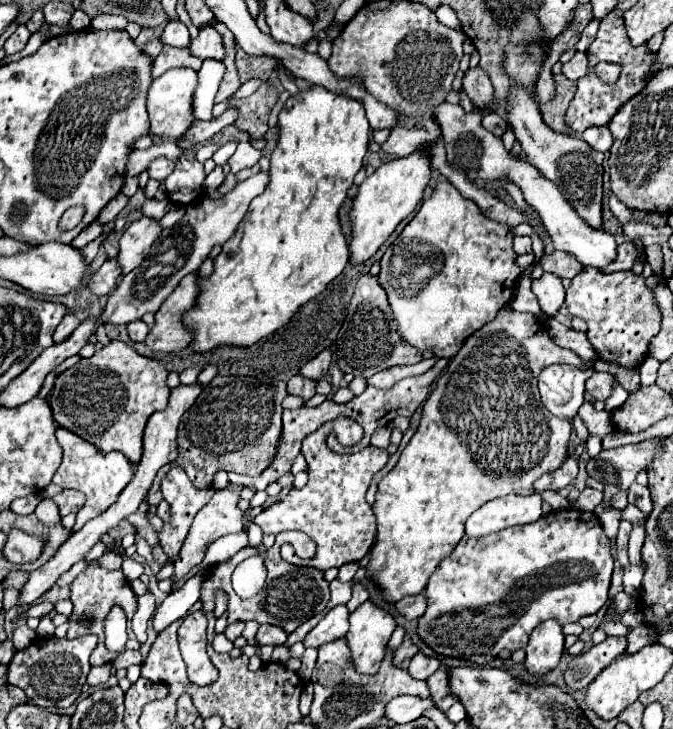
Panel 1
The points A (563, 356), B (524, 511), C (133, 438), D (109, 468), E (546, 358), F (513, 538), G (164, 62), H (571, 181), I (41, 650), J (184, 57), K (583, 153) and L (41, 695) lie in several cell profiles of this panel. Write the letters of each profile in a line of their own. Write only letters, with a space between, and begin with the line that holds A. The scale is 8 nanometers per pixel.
A E
B
C
D
F
G J
H K
I L

